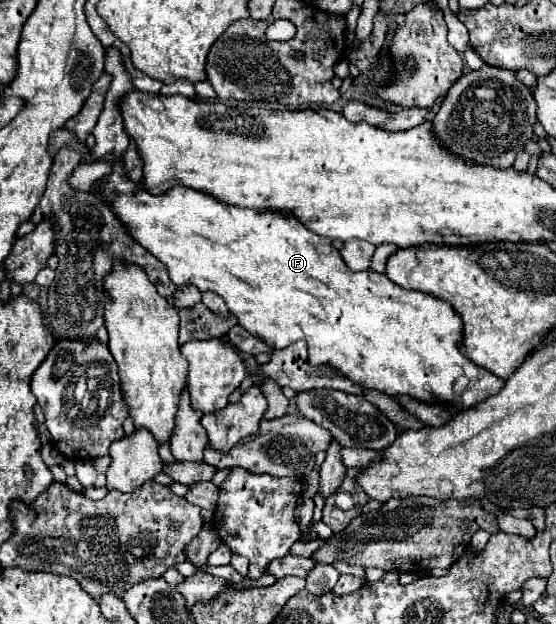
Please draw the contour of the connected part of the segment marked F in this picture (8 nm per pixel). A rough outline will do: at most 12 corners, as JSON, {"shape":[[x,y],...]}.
{"shape":[[101,196],[171,282],[271,348],[471,408],[503,380],[449,302],[353,272],[281,210]]}

